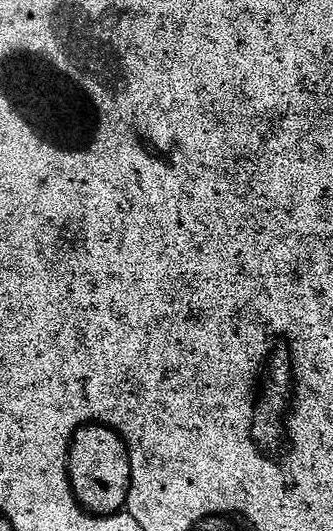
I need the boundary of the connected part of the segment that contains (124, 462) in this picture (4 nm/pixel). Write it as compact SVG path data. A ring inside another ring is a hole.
M91 423L82 426L76 431L74 441L70 445L70 486L74 489L74 497L78 504L88 513L95 515L109 515L121 513L127 508L126 500L130 497L130 477L132 481L132 466L130 464L130 451L126 442L115 429L107 425Z

